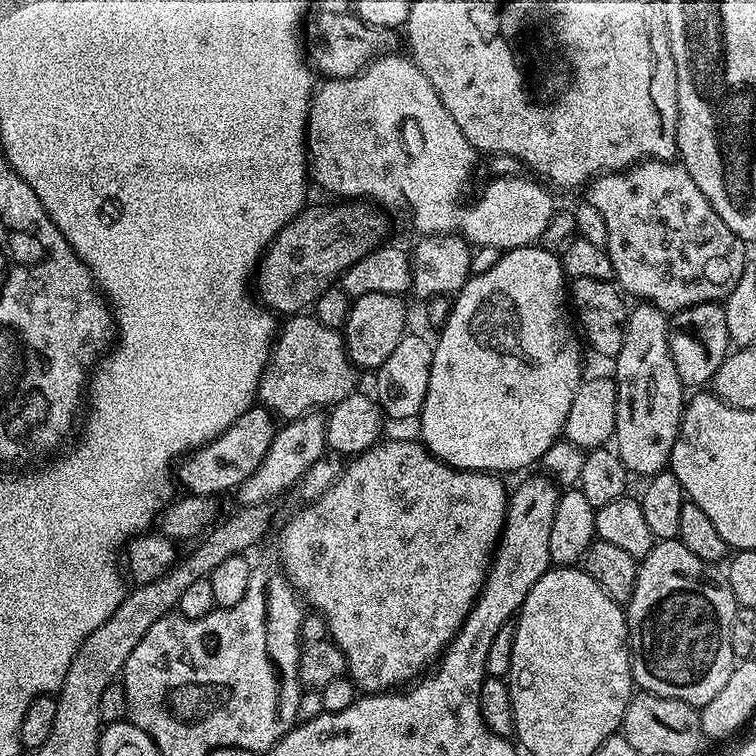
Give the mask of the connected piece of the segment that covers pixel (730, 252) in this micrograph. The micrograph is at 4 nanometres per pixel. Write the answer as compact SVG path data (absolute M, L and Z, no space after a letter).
M641 161L640 164L625 169L623 173L605 173L597 177L589 184L587 192L587 203L597 207L601 211L602 218L606 221L606 249L610 254L615 283L618 282L624 291L636 297L634 299L644 301L645 303L652 303L666 314L675 314L692 305L719 303L738 284L738 280L740 280L740 276L742 276L743 270L748 263L748 257L746 257L747 245L718 216L718 212L714 210L713 204L702 194L702 190L698 189L697 183L690 178L689 172L684 169L683 165L673 161Z

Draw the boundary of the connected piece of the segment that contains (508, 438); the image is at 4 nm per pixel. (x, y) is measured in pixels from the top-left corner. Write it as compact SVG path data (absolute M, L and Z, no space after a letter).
M529 246L505 251L501 255L504 257L494 261L485 272L477 271L469 276L460 291L455 293L454 299L451 301L448 320L439 329L440 337L434 340L430 386L426 389L425 404L418 417L418 423L420 423L418 436L424 447L436 455L437 460L441 460L442 463L448 464L452 468L461 468L467 472L505 474L504 472L516 472L519 468L528 468L532 463L540 462L552 444L561 439L566 414L570 414L570 402L574 402L576 391L579 390L585 379L584 360L580 357L582 340L574 327L573 317L570 315L570 292L566 287L564 265L557 253L555 256L554 253L547 252L546 249L540 247Z

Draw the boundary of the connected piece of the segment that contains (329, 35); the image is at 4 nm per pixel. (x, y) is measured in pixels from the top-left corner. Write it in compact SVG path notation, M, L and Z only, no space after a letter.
M351 11L346 12L320 12L316 20L316 40L320 45L316 53L311 53L310 60L317 69L320 68L328 78L341 80L350 78L363 72L377 56L386 56L397 51L402 40L398 37L397 29L379 28L363 24L360 17Z

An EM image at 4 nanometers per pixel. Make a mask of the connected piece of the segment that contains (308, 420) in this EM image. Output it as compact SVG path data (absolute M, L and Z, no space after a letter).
M321 411L308 412L305 416L283 423L272 439L262 465L236 490L241 505L263 504L274 500L292 484L297 485L314 462L323 459L327 453L325 428L327 417Z

